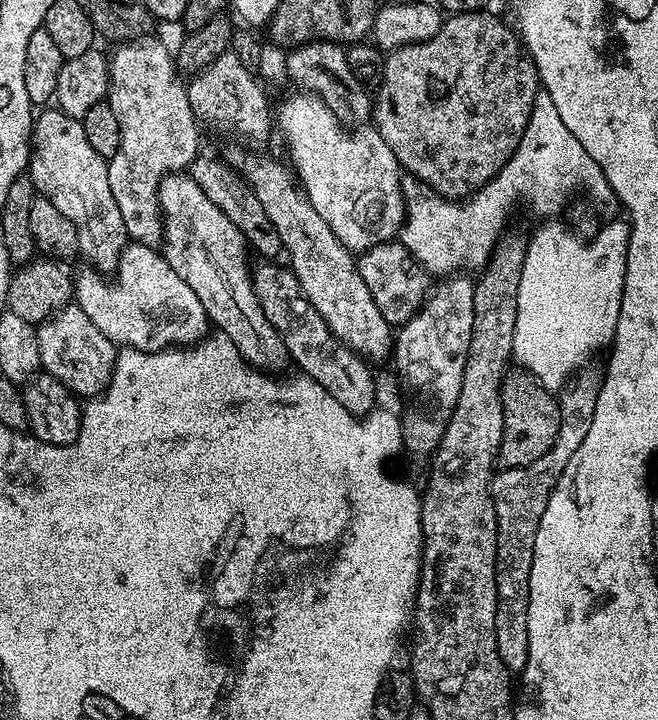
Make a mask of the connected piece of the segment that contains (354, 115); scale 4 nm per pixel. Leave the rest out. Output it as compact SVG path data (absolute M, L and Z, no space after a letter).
M310 40L307 44L295 45L287 53L287 79L296 83L297 89L315 93L341 122L364 122L373 115L374 100L369 89L352 72L352 65L346 58L344 48L331 40Z

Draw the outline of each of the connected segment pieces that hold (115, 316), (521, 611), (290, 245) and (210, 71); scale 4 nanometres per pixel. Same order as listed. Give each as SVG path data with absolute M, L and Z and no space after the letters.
M129 242L124 245L120 260L116 264L113 284L107 284L105 277L95 267L84 266L74 276L74 304L110 338L113 344L125 348L137 348L143 352L161 352L177 346L191 346L204 339L210 332L210 321L198 294L174 274L174 270L165 262L163 255L148 244Z
M580 374L559 393L560 429L558 438L538 462L530 462L525 468L504 468L492 478L492 497L498 522L498 554L496 555L496 641L502 662L513 674L523 673L528 661L528 591L530 590L530 566L534 558L534 534L538 534L538 522L550 502L550 494L566 470L566 462L582 446L586 430L594 418L596 396L600 393L601 381Z
M250 156L244 162L243 175L258 202L262 202L262 210L266 210L270 222L274 222L278 238L282 238L286 256L288 252L287 263L300 283L299 291L349 350L372 362L383 356L391 357L393 325L388 324L386 318L382 318L382 310L374 306L374 298L370 298L370 290L366 290L366 282L362 282L362 274L356 269L357 257L336 237L334 230L326 226L322 214L314 210L307 194L285 168L272 156Z
M231 50L214 58L214 62L195 73L194 78L187 81L186 87L192 112L197 121L205 125L213 124L216 128L225 128L228 132L260 140L267 134L268 127L274 124L273 115L271 118L268 114L268 100L264 97L265 85L238 62Z

